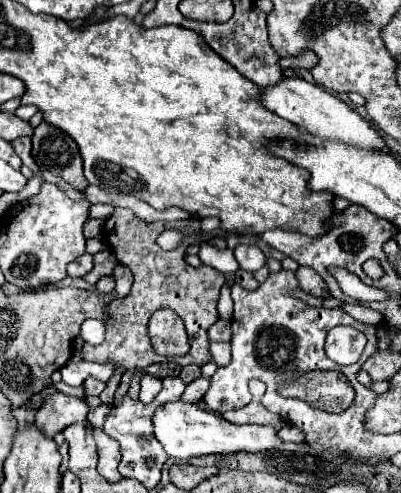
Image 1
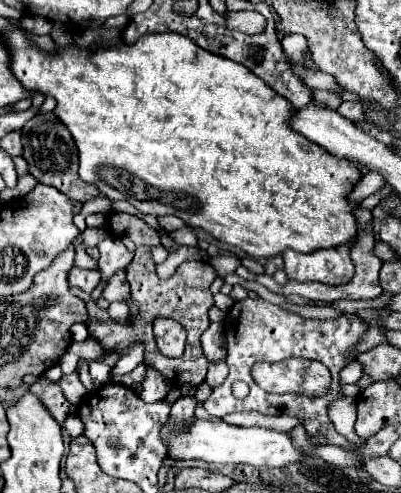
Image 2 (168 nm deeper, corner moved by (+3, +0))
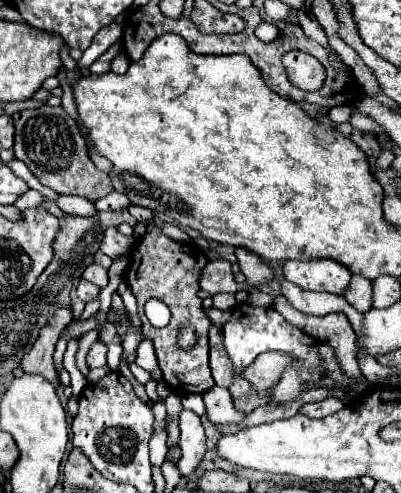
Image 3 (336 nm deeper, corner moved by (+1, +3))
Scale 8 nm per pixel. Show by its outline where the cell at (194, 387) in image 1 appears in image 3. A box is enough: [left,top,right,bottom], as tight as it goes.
[177,409,207,477]

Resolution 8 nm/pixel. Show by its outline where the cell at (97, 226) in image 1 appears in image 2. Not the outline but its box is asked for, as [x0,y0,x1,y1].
[73,234,97,270]

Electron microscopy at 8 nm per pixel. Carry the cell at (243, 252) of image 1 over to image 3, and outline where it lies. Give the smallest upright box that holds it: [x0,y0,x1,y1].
[201,261,239,295]

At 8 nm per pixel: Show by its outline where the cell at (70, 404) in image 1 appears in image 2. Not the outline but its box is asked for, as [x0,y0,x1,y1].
[31,376,77,424]

